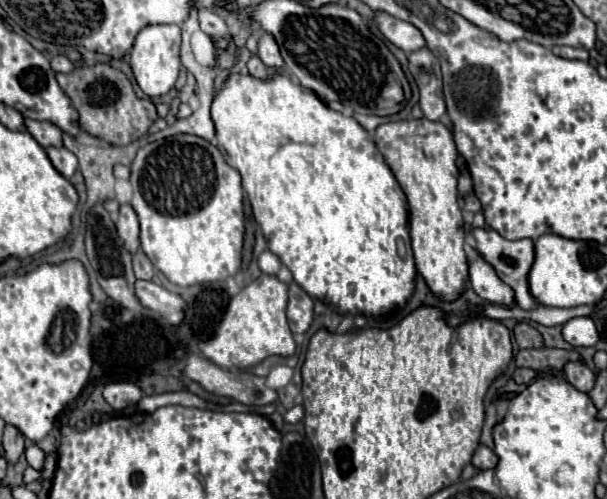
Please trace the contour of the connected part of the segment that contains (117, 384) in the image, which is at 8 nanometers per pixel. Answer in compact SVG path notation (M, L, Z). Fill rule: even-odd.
M114 381L104 386L103 397L112 409L122 411L132 403L138 403L142 397L142 391L133 382Z

